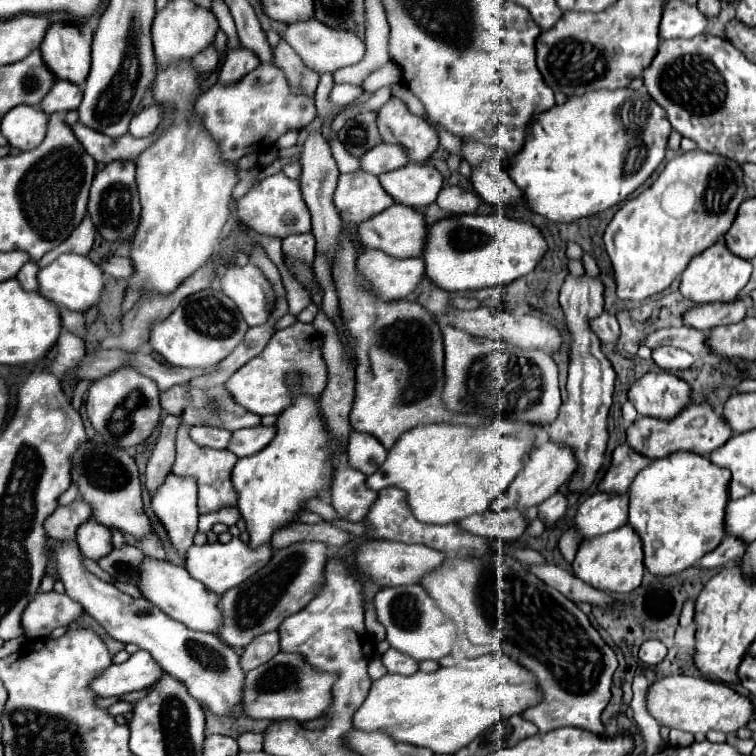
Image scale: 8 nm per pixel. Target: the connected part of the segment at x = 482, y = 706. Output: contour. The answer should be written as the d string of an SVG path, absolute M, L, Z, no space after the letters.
M485 654L479 658L461 658L455 666L437 668L435 672L415 672L411 676L401 674L385 674L375 680L369 696L353 716L353 726L371 732L371 730L387 730L395 740L425 746L439 754L453 754L465 744L469 744L475 736L489 730L503 718L513 714L523 714L523 710L539 704L543 700L543 692L539 688L537 678L525 666L513 662L505 654Z

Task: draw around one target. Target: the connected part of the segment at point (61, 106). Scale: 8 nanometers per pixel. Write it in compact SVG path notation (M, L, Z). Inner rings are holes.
M55 80L49 96L45 96L41 100L41 110L45 114L53 114L53 112L69 112L69 110L77 110L83 98L83 90L81 86L67 82L67 80Z

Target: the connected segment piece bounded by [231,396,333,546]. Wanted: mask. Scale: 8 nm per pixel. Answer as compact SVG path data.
M295 398L293 406L289 406L283 414L277 418L277 436L271 440L269 446L265 446L259 454L239 458L231 472L231 482L237 492L237 508L241 516L245 518L245 524L249 528L249 544L257 546L261 542L269 542L273 528L281 528L281 524L287 524L289 520L295 520L295 512L301 510L303 502L309 498L323 496L333 478L333 466L329 462L329 448L327 448L327 432L321 422L321 408L317 404L317 398Z

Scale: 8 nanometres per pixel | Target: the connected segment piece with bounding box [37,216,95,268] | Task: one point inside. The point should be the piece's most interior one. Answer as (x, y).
(80, 242)

